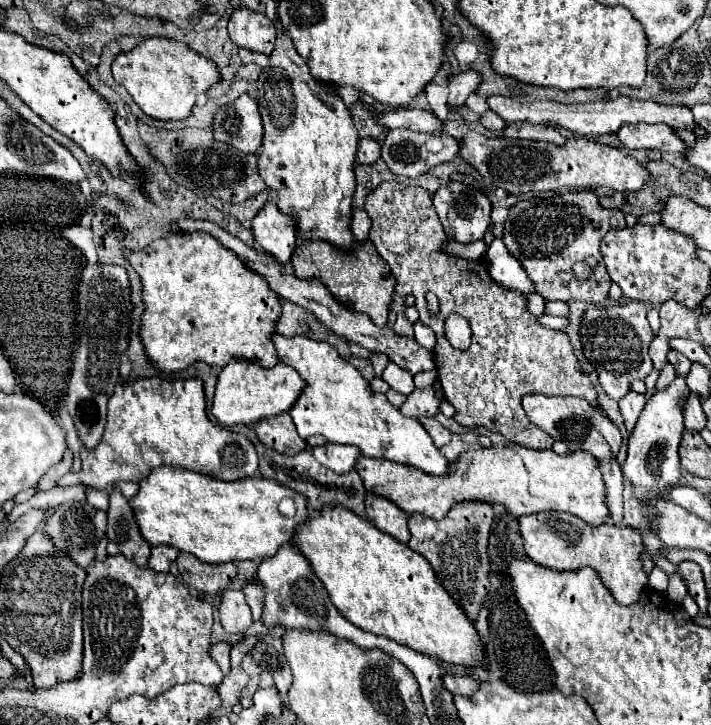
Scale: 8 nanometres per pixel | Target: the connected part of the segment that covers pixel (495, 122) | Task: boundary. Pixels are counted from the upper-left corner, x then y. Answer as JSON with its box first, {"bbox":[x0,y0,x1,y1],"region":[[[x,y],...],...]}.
{"bbox":[480,110,506,132],"region":[[[488,110],[484,116],[482,116],[482,120],[480,120],[488,130],[494,130],[494,132],[500,132],[500,130],[504,130],[504,126],[506,126],[506,122],[504,120],[500,120],[500,116],[496,116],[492,110]]]}

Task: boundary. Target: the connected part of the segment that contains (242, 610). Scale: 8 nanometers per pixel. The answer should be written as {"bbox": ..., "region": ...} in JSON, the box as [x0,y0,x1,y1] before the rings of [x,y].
{"bbox":[220,590,252,634],"region":[[[224,590],[222,598],[220,598],[220,622],[222,628],[228,634],[238,634],[238,632],[246,632],[252,624],[252,616],[250,616],[250,608],[246,604],[244,592],[240,590]]]}

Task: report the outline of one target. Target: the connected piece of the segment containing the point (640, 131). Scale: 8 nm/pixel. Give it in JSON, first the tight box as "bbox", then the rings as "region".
{"bbox":[616,124,684,152],"region":[[[624,124],[616,132],[624,148],[644,148],[644,150],[662,150],[662,152],[684,152],[684,142],[674,134],[666,124]]]}

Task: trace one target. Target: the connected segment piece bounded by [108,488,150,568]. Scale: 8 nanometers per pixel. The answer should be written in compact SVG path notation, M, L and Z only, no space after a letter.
M112 490L110 494L110 510L108 510L108 540L120 546L120 552L136 562L140 568L148 566L150 544L140 536L128 500L120 494L120 490Z

